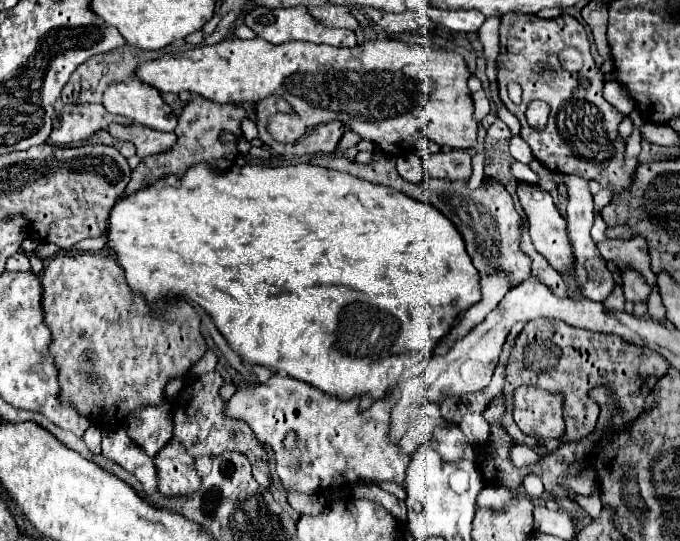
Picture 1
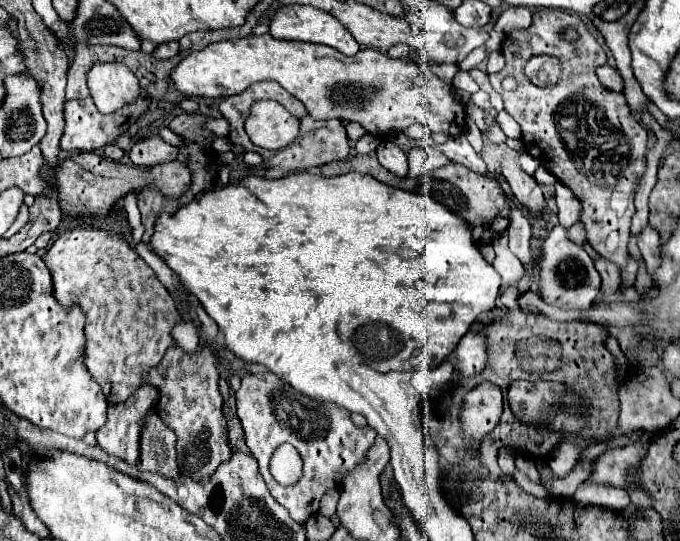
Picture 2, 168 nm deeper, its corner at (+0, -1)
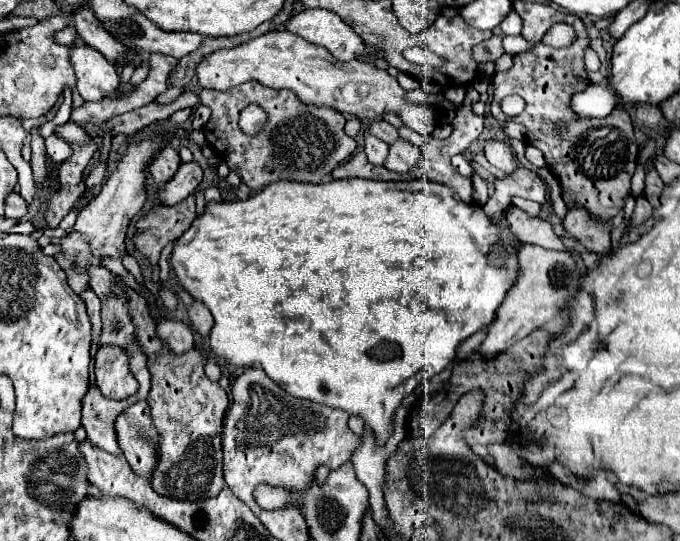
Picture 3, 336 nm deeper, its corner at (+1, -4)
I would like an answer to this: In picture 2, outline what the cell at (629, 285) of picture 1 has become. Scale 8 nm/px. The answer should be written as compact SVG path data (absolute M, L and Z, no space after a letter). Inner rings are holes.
M542 9L542 11L534 11L534 23L528 29L514 29L514 31L508 33L508 37L502 43L502 55L506 59L506 67L500 73L490 75L490 83L504 97L504 109L522 127L524 149L534 159L538 159L542 167L546 167L550 173L554 173L560 183L570 187L574 191L574 195L580 199L582 209L584 209L580 221L588 229L588 243L604 259L616 263L618 267L626 267L626 263L630 259L630 253L628 253L630 221L636 213L634 195L636 195L640 179L646 171L646 141L648 141L648 135L646 135L646 129L642 127L642 123L636 121L636 117L628 109L624 95L612 93L612 91L608 91L600 85L600 81L596 77L596 69L606 63L604 49L598 45L598 41L586 29L586 25L582 23L582 19L578 15L562 13L562 11L556 11L556 9ZM568 27L578 33L576 41L566 41L562 37L562 33ZM540 53L548 53L548 55L554 55L554 57L560 59L562 81L564 83L540 89L540 87L536 87L528 81L528 77L524 75L524 63L532 55L540 55ZM506 77L516 79L516 83L518 83L516 91L504 91L502 89L502 81Z

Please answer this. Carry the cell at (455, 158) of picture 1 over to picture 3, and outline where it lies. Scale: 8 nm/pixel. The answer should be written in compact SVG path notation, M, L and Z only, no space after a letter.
M399 138L397 142L393 142L389 146L385 168L393 170L393 172L407 172L417 164L417 160L419 160L419 148L411 142Z

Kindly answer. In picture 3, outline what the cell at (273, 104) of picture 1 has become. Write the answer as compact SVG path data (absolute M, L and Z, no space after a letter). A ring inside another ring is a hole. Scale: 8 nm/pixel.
M253 82L233 86L225 92L203 88L199 102L211 108L211 118L203 126L207 142L229 170L241 176L241 182L247 184L251 192L257 192L277 180L317 184L355 150L355 140L343 132L345 118L341 112L327 106L303 104L297 94L287 88L273 90ZM249 104L257 104L267 112L265 128L257 134L245 134L237 128L237 116Z

